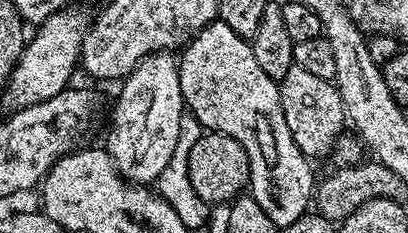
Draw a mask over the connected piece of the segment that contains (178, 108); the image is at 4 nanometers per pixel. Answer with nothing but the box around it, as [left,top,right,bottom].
[106,53,186,185]

